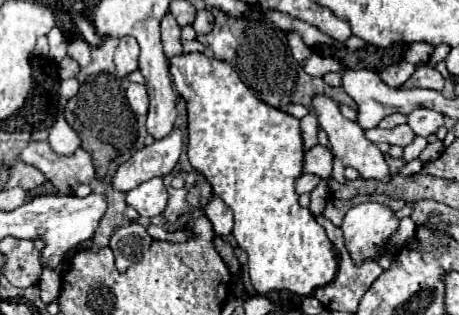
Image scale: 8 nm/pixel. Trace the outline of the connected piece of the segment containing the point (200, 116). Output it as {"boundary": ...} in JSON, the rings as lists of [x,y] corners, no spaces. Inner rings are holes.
{"boundary":[[[182,53],[168,59],[174,89],[186,101],[188,111],[188,159],[200,171],[218,195],[234,211],[234,231],[238,245],[248,253],[250,281],[260,295],[288,289],[296,295],[312,295],[316,287],[328,285],[338,269],[332,243],[314,215],[300,207],[294,191],[296,179],[302,175],[304,147],[300,137],[300,121],[282,109],[268,107],[256,99],[232,65],[206,57],[204,53]]]}

